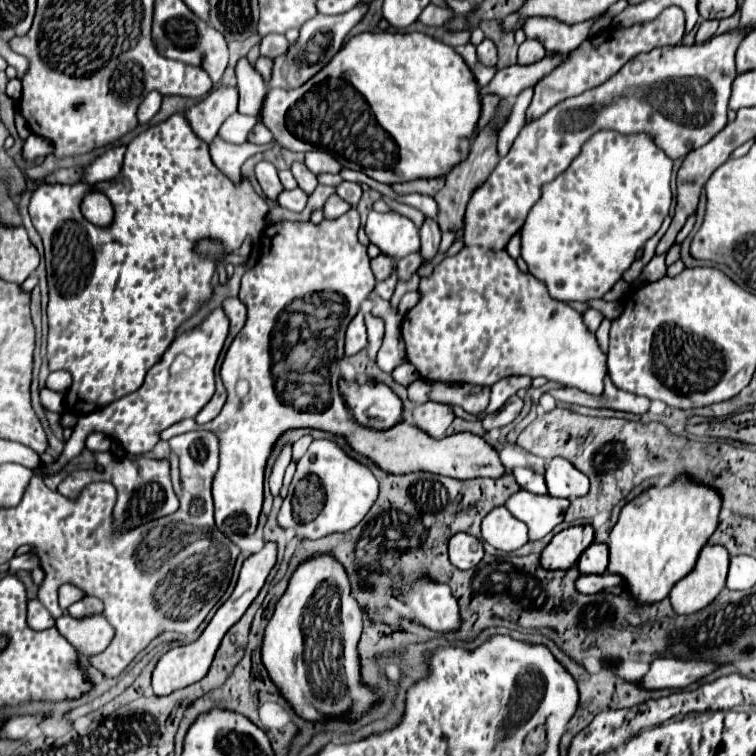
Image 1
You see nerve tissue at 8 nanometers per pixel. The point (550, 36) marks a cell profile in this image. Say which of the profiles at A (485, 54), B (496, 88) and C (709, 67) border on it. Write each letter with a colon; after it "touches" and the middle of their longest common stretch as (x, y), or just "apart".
A: apart
B: touches (557, 52)
C: apart

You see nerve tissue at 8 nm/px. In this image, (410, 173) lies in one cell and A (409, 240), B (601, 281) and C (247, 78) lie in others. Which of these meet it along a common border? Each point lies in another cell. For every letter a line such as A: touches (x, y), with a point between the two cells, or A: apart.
A: apart
B: apart
C: touches (263, 103)

